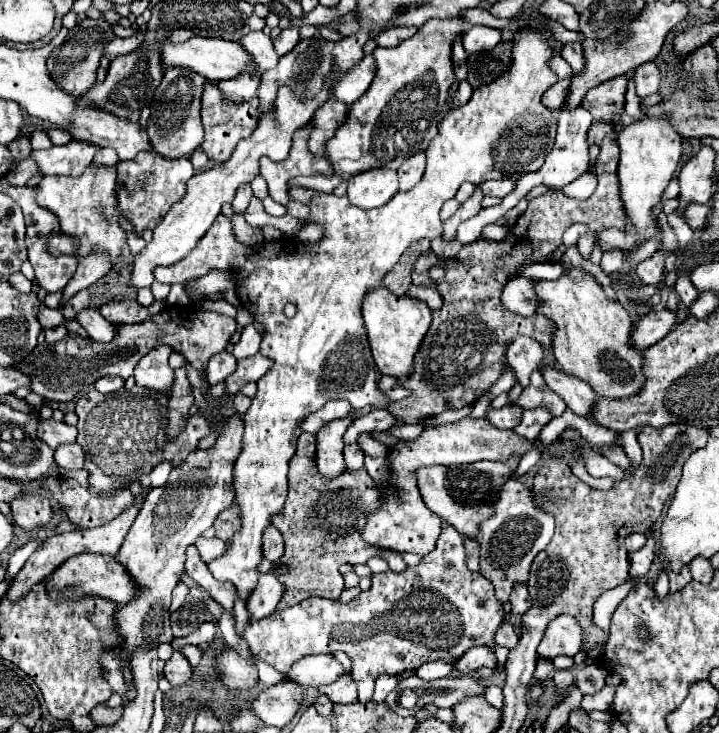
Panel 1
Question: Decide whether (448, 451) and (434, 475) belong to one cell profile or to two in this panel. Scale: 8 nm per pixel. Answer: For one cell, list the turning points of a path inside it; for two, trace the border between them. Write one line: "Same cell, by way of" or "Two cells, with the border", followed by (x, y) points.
Two cells, with the border (437, 515), (431, 512), (425, 502), (423, 502), (416, 477), (417, 470), (434, 465), (452, 468), (474, 464), (483, 460), (487, 461)

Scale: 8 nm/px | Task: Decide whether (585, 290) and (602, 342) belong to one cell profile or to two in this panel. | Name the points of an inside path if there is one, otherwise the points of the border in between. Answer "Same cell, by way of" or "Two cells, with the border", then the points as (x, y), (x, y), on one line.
Same cell, by way of (600, 335)

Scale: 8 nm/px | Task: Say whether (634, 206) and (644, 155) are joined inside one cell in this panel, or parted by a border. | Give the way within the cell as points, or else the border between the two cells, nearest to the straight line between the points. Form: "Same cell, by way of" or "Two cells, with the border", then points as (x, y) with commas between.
Same cell, by way of (641, 181)

